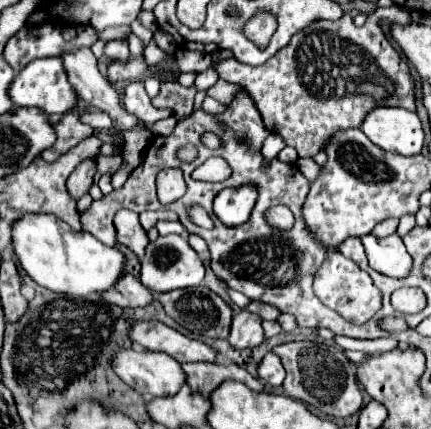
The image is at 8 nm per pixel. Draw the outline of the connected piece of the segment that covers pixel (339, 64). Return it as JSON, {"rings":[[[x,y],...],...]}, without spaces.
{"rings":[[[343,16],[337,22],[315,22],[309,30],[295,34],[293,42],[289,42],[285,50],[277,52],[273,58],[269,58],[269,62],[261,66],[245,66],[235,58],[213,64],[210,54],[190,50],[177,50],[176,64],[181,72],[200,73],[213,67],[219,72],[221,80],[245,86],[249,94],[253,94],[253,100],[261,110],[265,128],[283,136],[287,146],[293,146],[299,152],[299,158],[315,156],[329,144],[335,132],[359,128],[365,116],[377,106],[403,106],[415,112],[415,82],[409,74],[409,64],[391,46],[391,42],[379,26],[377,16],[369,16],[363,28],[357,28],[351,16]]]}

